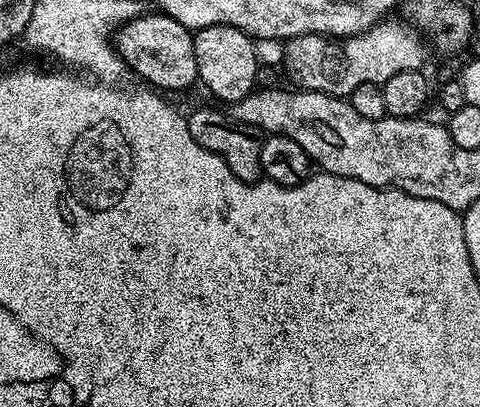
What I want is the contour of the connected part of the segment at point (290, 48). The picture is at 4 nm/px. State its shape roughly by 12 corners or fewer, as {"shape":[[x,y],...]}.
{"shape":[[392,16],[349,38],[287,39],[299,89],[347,99],[424,70],[429,47]]}

